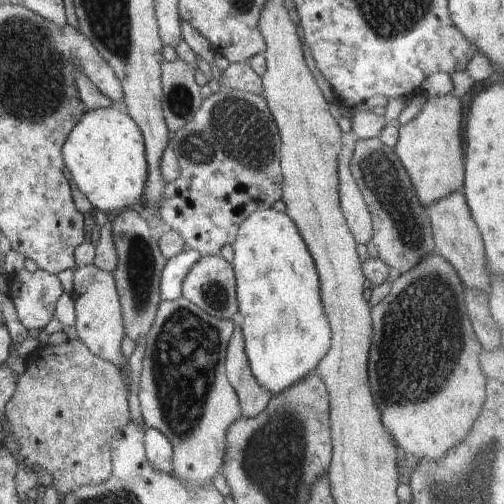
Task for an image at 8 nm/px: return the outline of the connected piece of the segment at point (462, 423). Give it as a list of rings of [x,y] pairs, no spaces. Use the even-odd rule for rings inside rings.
[[[437,252],[428,254],[412,270],[394,275],[388,296],[371,308],[372,336],[368,357],[368,382],[382,424],[393,442],[407,455],[440,460],[450,448],[460,444],[478,418],[486,400],[484,376],[480,370],[480,344],[472,332],[464,284],[456,269]]]

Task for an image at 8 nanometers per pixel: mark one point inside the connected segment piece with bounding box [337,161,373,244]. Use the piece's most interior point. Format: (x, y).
(358, 218)

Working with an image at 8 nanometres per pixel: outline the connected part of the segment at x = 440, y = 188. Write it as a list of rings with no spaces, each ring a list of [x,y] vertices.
[[[450,95],[442,98],[426,97],[422,112],[399,128],[396,154],[406,168],[412,181],[416,198],[424,208],[432,202],[446,198],[452,192],[463,192],[464,188],[464,150],[462,150],[462,104],[460,99]]]

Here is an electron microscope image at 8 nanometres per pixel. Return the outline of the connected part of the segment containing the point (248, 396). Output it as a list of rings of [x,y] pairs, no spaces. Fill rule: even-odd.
[[[238,318],[234,323],[234,332],[229,340],[224,361],[225,371],[229,383],[237,393],[241,417],[256,418],[266,410],[272,394],[262,388],[254,378],[244,350],[244,336]]]

